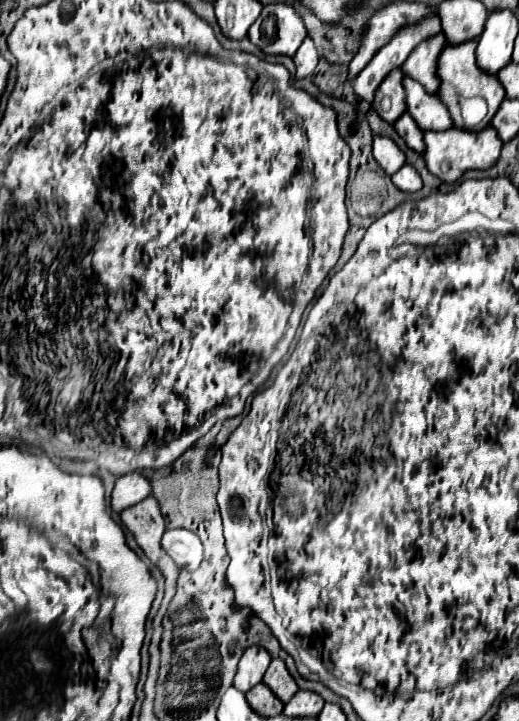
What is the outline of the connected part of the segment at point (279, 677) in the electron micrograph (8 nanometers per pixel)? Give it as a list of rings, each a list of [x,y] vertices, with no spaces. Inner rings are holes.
[[[271,660],[271,666],[267,668],[263,676],[263,684],[271,688],[271,692],[285,704],[299,688],[293,680],[293,676],[287,672],[283,660]]]

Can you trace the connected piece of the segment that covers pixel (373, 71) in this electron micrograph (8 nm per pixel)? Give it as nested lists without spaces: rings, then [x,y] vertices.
[[[433,18],[423,20],[413,28],[403,28],[401,32],[397,32],[397,36],[393,36],[393,40],[385,48],[381,48],[373,56],[369,66],[353,80],[355,92],[361,98],[365,98],[369,104],[373,104],[379,84],[389,76],[389,72],[401,68],[403,62],[413,52],[413,48],[421,44],[421,40],[427,40],[439,32],[441,32],[441,22]]]

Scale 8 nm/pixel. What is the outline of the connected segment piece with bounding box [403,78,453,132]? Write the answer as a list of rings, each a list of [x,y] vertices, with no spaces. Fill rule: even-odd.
[[[405,78],[403,84],[407,90],[407,112],[421,130],[441,132],[453,128],[449,110],[437,96],[429,96],[425,88],[421,88],[421,84],[417,84],[415,80]]]

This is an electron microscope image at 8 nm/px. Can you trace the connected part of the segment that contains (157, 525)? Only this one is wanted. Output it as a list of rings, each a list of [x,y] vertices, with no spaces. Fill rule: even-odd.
[[[149,496],[149,500],[143,500],[141,504],[121,512],[121,520],[125,528],[135,536],[137,544],[143,548],[143,552],[165,552],[161,548],[161,536],[167,530],[165,520],[159,512],[159,502]]]

